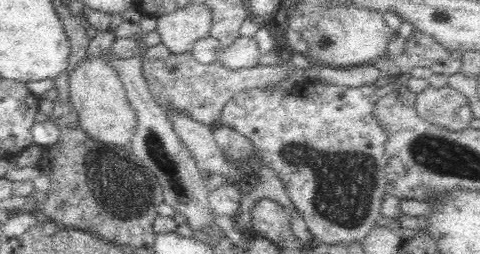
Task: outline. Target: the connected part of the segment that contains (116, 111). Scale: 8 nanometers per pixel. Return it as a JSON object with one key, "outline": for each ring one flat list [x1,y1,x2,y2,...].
{"outline":[[103,57,85,58,69,74,69,98,78,114,80,127,93,140,114,147,129,144,136,129,136,112,128,101,117,71]]}

